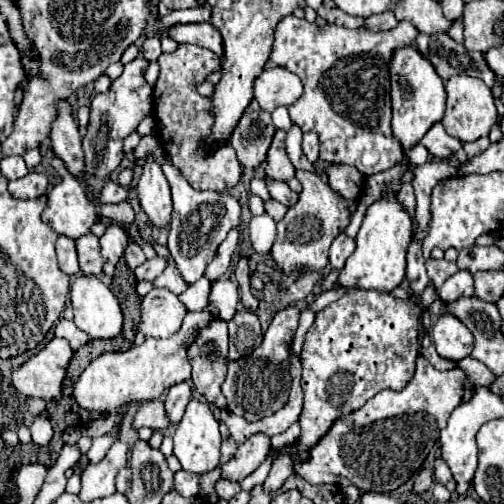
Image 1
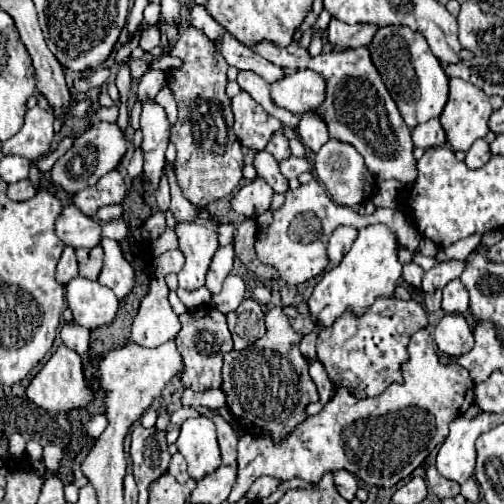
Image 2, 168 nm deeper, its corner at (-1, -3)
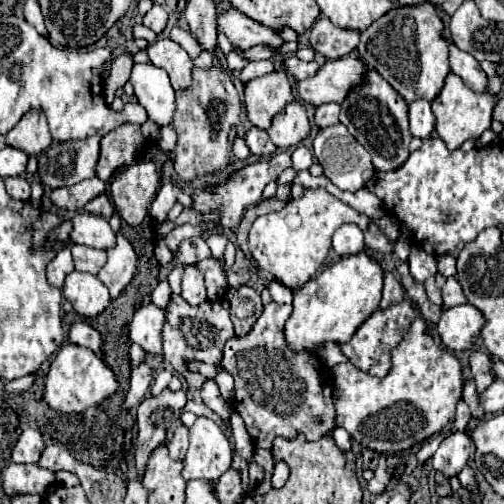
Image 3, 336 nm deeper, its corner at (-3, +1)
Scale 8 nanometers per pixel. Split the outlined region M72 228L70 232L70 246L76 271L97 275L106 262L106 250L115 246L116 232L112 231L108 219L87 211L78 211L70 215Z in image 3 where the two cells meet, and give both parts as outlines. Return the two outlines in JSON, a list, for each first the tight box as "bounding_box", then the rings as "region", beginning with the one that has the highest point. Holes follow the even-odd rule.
[{"bounding_box":[69,211,116,250],"region":[[[87,211],[70,215],[72,228],[69,244],[79,244],[93,249],[107,250],[115,246],[116,232],[112,231],[108,219]]]},{"bounding_box":[70,244,106,275],"region":[[[70,244],[76,271],[97,275],[106,262],[106,250]]]}]

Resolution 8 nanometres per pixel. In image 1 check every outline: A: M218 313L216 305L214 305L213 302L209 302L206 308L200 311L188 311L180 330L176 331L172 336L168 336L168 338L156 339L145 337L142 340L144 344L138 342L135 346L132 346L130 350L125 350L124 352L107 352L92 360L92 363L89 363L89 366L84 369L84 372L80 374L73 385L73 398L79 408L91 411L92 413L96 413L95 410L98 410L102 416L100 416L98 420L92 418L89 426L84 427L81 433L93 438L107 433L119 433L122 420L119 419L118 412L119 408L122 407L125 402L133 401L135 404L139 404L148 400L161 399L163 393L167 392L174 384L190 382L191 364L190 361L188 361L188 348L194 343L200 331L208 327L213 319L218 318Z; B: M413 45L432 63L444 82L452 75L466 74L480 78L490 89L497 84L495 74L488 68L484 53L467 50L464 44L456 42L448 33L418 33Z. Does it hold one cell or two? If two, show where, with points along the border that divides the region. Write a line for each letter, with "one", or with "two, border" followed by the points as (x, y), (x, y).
A: one
B: one

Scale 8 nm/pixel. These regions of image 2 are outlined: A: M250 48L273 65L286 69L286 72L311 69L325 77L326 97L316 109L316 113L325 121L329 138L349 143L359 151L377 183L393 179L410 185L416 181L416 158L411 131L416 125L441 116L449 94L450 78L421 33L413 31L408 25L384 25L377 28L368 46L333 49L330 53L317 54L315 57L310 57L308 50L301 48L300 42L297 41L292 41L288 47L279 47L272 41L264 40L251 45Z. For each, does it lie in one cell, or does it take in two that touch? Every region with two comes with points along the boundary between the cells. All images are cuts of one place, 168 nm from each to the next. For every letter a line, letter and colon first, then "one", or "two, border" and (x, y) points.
A: two, border (368, 46), (372, 64), (383, 81), (384, 87), (396, 104), (402, 119), (411, 129)

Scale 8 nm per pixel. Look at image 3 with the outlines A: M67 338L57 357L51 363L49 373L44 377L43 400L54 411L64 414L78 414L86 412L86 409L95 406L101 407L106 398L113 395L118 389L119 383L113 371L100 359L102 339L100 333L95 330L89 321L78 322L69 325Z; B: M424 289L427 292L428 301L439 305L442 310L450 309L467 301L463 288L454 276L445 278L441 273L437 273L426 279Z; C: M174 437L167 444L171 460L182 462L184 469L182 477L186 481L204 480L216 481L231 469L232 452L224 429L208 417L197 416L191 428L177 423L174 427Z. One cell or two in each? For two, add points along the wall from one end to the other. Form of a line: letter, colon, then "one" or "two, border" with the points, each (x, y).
A: two, border (67, 341), (80, 346), (86, 346), (98, 355)
B: two, border (446, 278), (441, 290), (442, 306)
C: two, border (188, 428), (188, 445), (182, 461)

